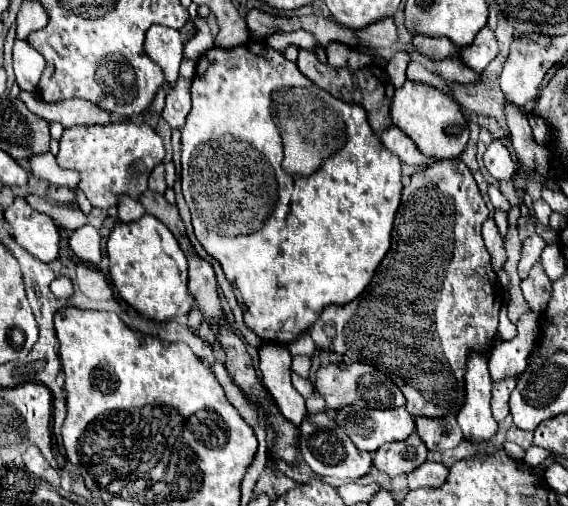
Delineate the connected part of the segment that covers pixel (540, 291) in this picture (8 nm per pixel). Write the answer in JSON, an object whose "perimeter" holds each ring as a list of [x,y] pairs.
{"perimeter":[[[540,262],[534,264],[534,268],[530,270],[530,276],[520,282],[520,288],[522,288],[522,296],[526,298],[530,310],[536,314],[542,314],[552,294],[552,282],[546,276]]]}

